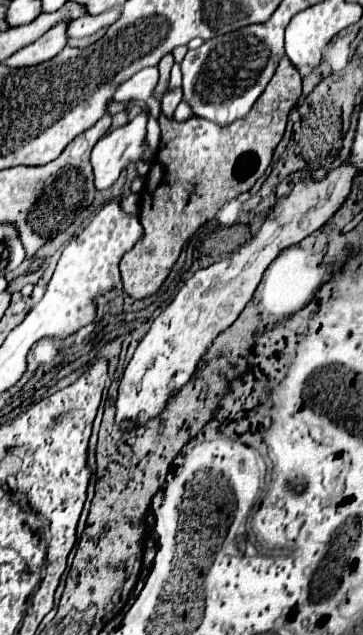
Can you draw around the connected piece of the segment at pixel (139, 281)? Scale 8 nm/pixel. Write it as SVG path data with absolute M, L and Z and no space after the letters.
M282 57L254 109L226 127L216 127L200 117L192 119L190 125L178 125L174 119L160 115L160 149L154 157L154 167L146 175L146 187L140 191L138 219L144 229L142 241L136 241L120 261L122 285L130 297L144 299L156 293L188 237L212 219L226 201L252 189L270 165L272 153L284 135L288 113L300 93L302 77L288 57Z

